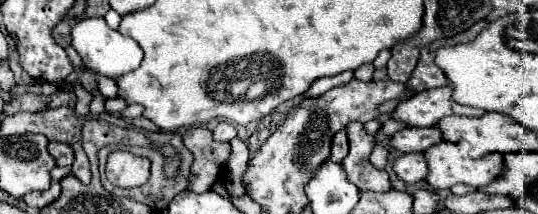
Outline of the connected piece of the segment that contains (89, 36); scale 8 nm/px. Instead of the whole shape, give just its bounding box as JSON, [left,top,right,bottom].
[71,18,143,78]

